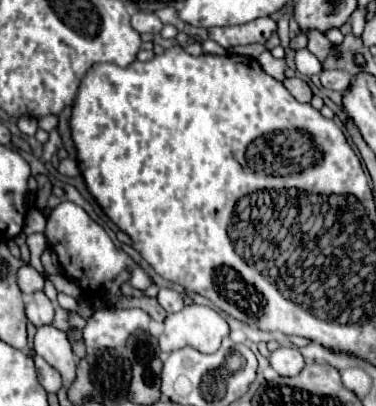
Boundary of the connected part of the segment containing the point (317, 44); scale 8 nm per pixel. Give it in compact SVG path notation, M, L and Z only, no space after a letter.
M309 29L307 31L307 49L313 53L313 55L317 55L317 59L327 59L327 55L329 55L329 49L331 49L331 43L329 43L329 39L321 33L321 31L317 31L317 29Z

